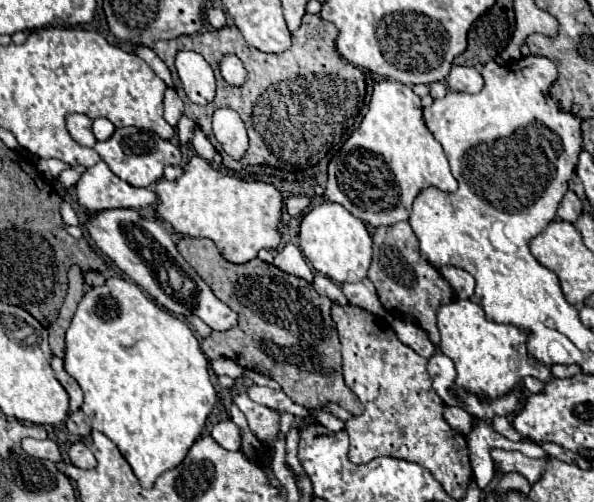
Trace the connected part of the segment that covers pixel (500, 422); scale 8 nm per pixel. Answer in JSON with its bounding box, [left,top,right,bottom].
[490,416,516,438]

